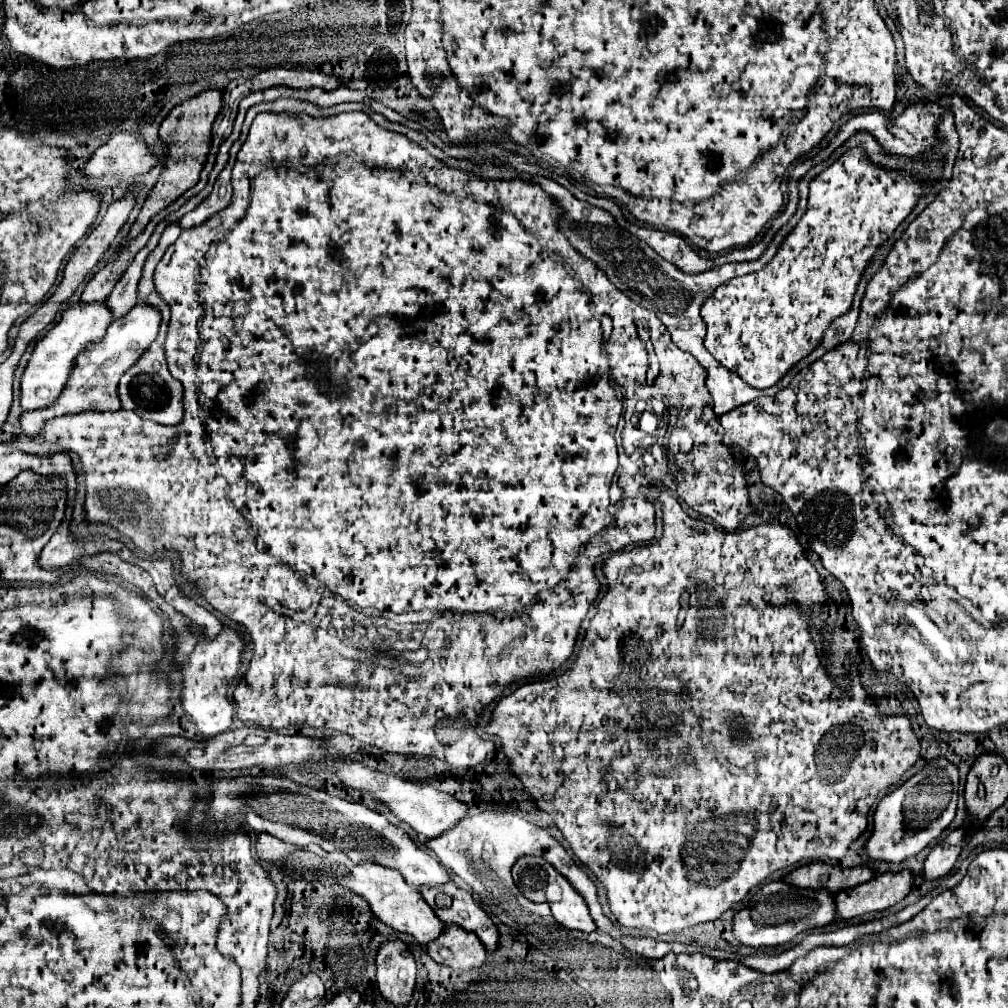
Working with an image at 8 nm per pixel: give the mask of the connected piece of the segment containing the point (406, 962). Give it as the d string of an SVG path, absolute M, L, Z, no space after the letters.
M385 940L377 950L377 984L395 1006L407 1004L415 988L415 960L401 940Z

